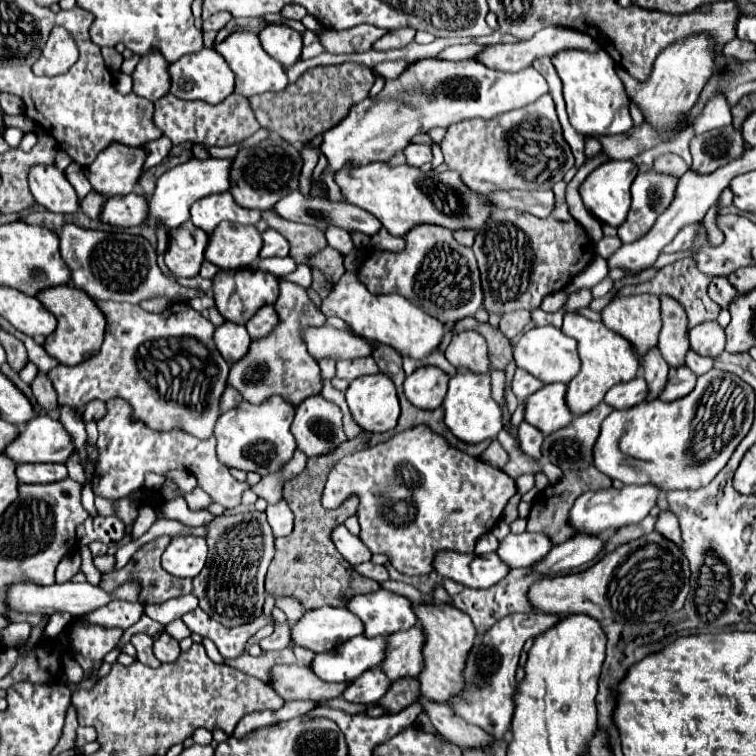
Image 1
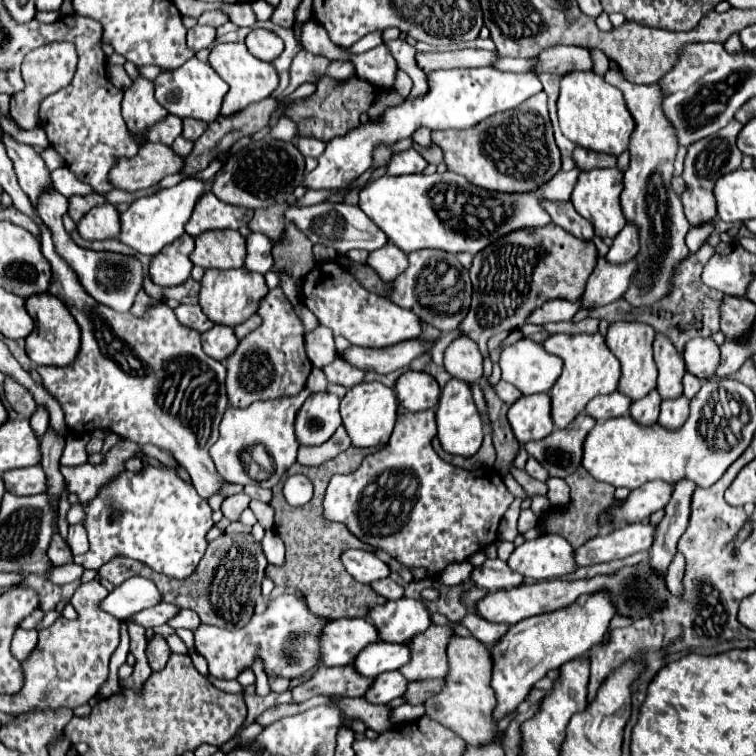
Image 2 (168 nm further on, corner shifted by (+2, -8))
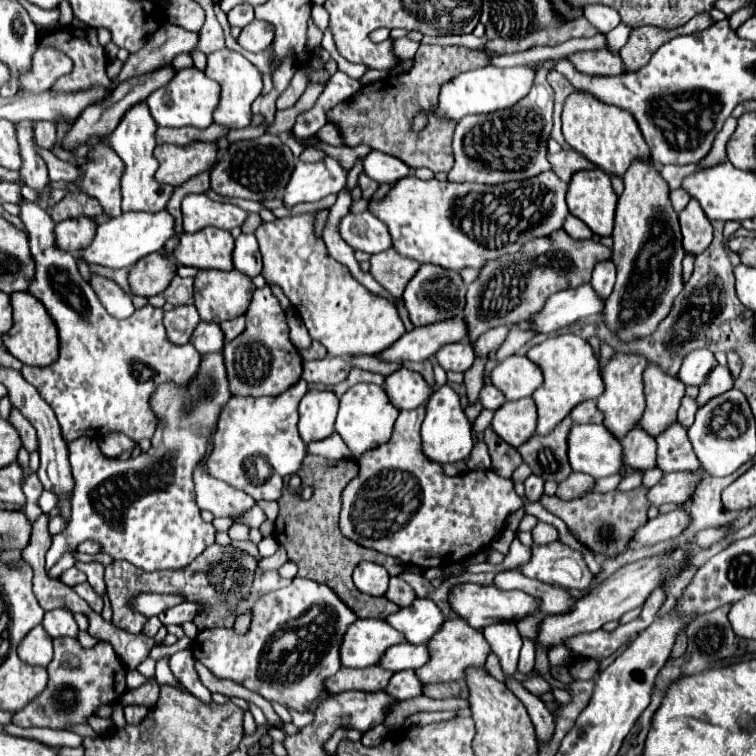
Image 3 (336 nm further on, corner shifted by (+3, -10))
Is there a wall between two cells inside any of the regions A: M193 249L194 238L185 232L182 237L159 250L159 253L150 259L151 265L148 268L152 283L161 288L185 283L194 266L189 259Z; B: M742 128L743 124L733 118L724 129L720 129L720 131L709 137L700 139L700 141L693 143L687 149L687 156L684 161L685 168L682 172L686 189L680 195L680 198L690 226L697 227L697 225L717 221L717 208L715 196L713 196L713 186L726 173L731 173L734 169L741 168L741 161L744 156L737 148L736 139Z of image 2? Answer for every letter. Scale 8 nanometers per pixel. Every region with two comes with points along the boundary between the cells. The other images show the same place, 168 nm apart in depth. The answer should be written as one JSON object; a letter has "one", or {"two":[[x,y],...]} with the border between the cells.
{"A":"one","B":"one"}

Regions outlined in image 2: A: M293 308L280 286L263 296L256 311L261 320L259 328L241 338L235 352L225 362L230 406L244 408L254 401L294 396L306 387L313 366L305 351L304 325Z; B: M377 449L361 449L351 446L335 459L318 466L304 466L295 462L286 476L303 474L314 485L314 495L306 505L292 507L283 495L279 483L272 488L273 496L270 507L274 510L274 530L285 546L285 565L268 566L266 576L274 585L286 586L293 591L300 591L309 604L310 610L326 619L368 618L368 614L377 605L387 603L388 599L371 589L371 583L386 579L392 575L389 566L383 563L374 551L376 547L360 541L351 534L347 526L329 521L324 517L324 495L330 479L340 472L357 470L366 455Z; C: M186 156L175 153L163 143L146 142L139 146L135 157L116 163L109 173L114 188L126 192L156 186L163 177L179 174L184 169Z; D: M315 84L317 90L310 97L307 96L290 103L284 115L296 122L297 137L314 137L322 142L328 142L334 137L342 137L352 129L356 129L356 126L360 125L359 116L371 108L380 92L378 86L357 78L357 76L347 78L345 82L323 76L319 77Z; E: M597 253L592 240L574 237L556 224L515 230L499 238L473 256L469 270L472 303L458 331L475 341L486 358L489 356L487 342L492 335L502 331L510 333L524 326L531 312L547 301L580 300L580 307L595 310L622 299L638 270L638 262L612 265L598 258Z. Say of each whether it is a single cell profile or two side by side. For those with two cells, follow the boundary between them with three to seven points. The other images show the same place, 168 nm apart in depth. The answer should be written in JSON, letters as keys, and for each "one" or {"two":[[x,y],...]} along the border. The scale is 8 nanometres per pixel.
{"A":"one","B":{"two":[[373,552],[349,548],[340,555],[343,567],[358,582],[370,586]]},"C":"one","D":"one","E":{"two":[[598,258],[586,279],[580,299]]}}

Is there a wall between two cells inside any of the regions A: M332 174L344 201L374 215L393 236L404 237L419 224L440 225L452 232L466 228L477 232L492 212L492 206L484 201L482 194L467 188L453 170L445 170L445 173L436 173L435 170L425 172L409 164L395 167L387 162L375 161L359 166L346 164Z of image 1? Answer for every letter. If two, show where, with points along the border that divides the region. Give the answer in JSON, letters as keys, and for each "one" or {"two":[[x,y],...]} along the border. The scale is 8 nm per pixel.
{"A":"one"}

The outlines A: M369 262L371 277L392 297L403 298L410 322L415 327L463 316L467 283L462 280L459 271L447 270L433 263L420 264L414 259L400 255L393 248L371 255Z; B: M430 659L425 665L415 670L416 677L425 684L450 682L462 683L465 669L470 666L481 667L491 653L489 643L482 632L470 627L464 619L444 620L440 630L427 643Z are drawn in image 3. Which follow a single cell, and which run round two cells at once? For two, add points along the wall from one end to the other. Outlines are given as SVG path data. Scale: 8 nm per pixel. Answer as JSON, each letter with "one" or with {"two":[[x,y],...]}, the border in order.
{"A":{"two":[[421,264],[405,284],[402,293],[403,297]]},"B":"one"}

